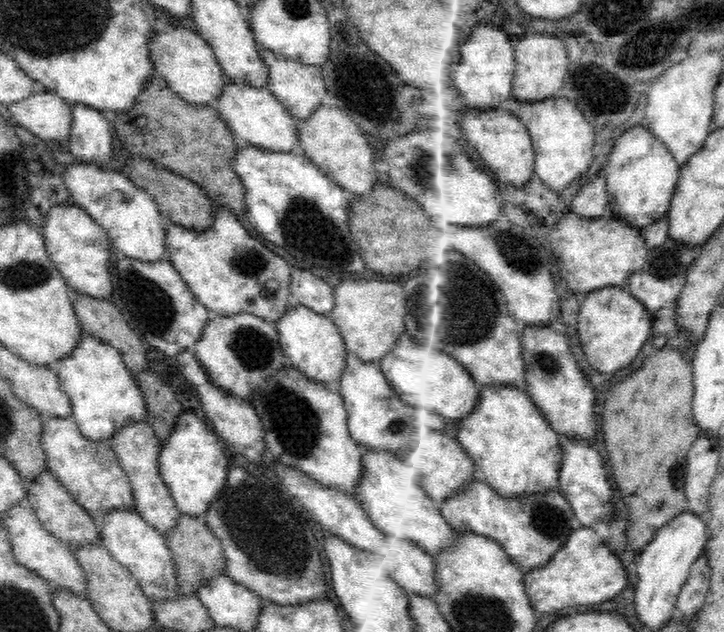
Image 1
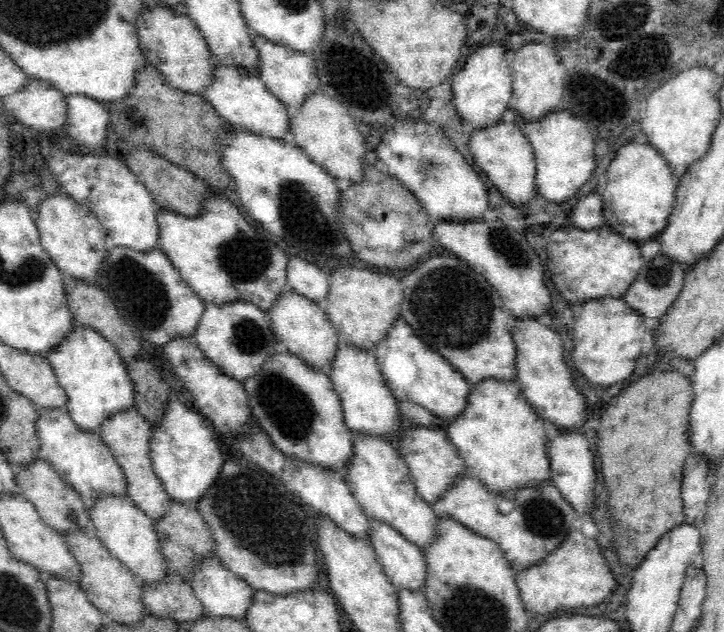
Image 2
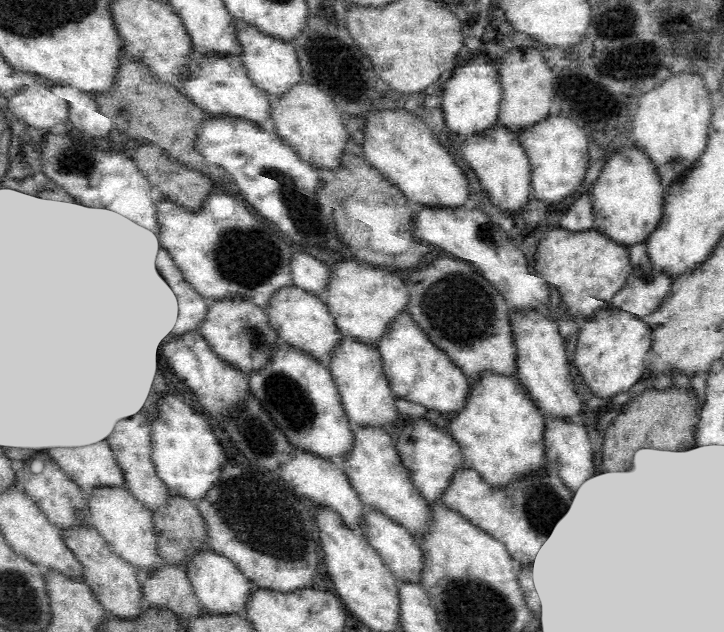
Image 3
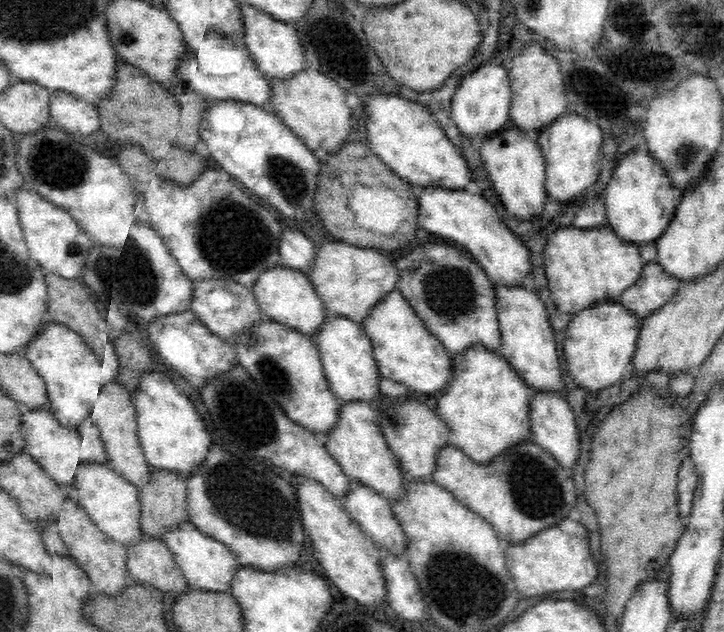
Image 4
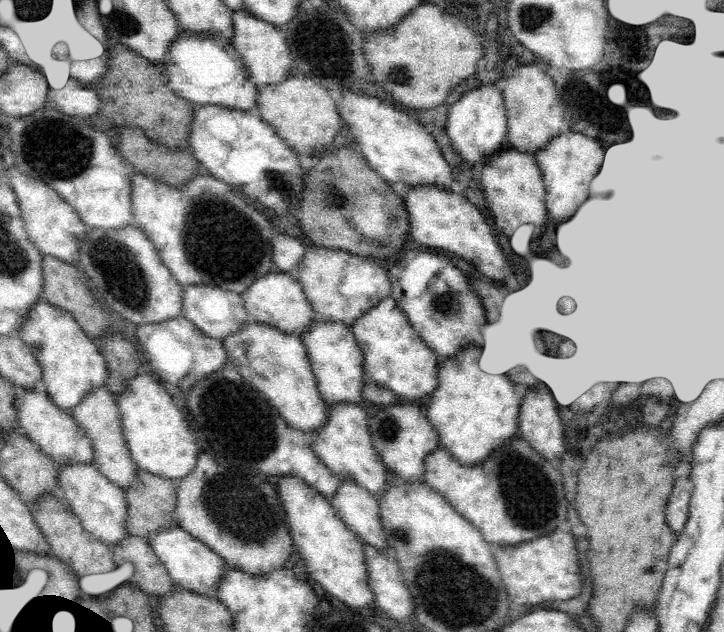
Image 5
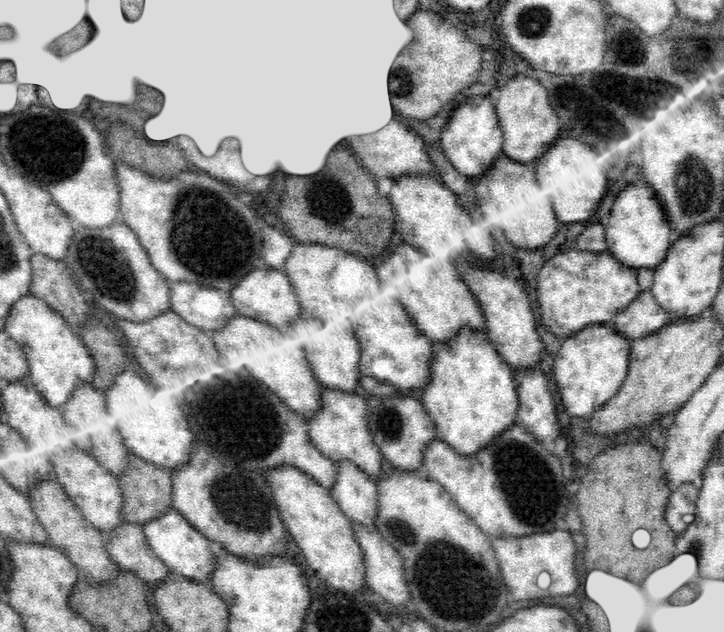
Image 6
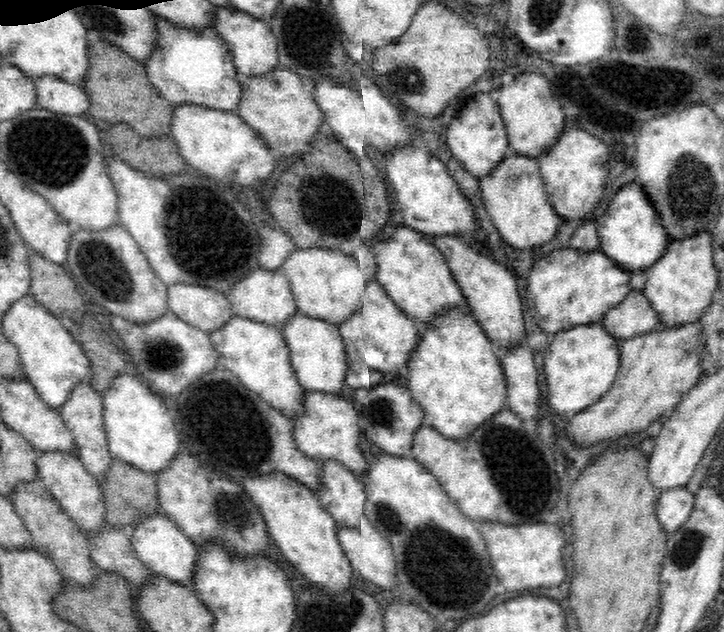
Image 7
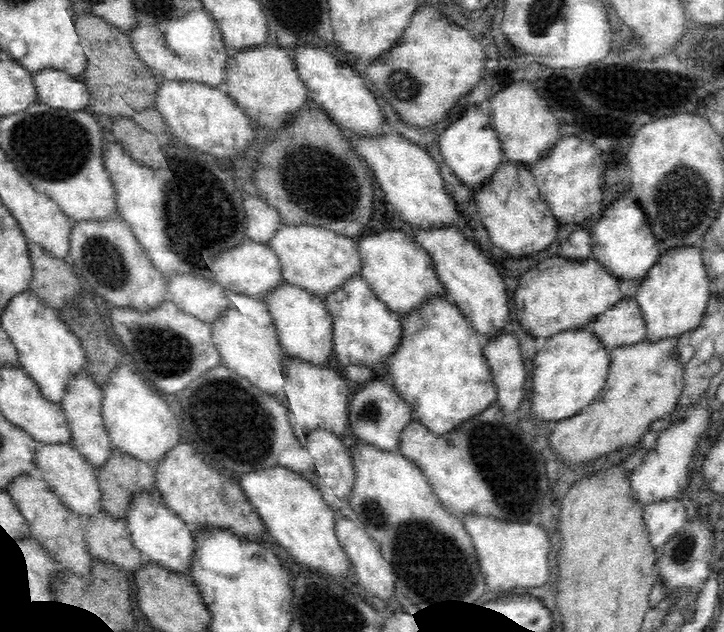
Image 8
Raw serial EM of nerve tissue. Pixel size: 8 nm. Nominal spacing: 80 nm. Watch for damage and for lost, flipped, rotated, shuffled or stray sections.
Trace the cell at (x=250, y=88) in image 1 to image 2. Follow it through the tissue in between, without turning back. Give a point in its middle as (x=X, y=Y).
(x=239, y=97)

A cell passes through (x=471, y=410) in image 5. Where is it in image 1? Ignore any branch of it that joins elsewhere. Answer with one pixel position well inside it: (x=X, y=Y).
(x=515, y=451)

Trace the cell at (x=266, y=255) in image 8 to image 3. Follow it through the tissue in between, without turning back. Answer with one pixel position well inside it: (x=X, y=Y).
(x=299, y=318)

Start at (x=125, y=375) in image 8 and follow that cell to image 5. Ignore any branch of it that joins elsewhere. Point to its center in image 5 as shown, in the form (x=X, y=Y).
(x=155, y=431)

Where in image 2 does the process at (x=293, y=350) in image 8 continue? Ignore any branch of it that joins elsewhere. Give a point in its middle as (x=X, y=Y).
(x=367, y=406)

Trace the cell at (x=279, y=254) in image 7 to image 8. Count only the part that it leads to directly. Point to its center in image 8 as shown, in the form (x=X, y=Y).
(x=261, y=218)

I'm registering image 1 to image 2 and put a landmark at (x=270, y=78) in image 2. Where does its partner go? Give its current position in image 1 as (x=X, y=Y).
(x=269, y=83)

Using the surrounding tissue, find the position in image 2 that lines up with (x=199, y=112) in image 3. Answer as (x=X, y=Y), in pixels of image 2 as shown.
(x=208, y=115)

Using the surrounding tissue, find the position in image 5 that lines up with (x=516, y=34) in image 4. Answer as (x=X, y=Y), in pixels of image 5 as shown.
(x=513, y=45)

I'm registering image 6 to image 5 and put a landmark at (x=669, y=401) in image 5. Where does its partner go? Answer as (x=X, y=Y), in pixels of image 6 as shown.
(x=674, y=398)

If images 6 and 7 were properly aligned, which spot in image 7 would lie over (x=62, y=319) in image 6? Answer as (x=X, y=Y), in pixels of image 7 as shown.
(x=67, y=327)

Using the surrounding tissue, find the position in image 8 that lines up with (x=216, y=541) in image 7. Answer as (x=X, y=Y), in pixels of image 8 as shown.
(x=222, y=540)

